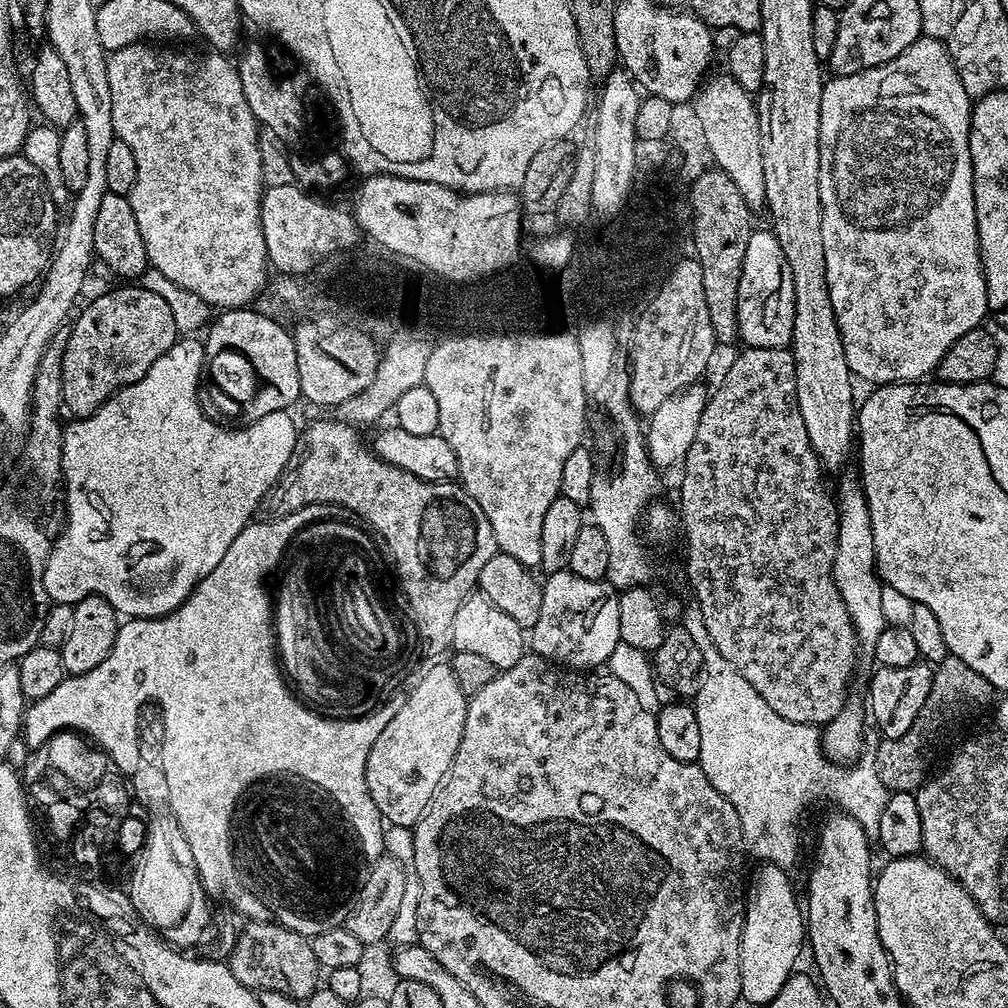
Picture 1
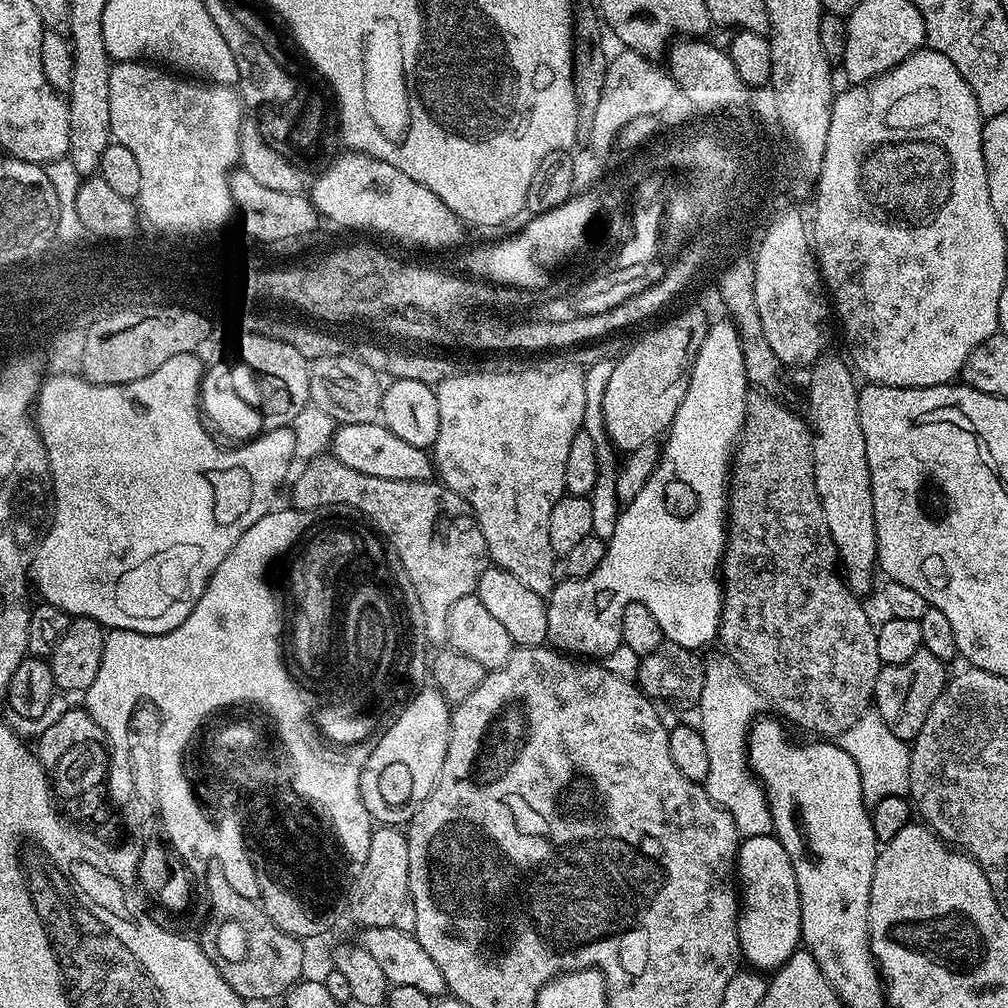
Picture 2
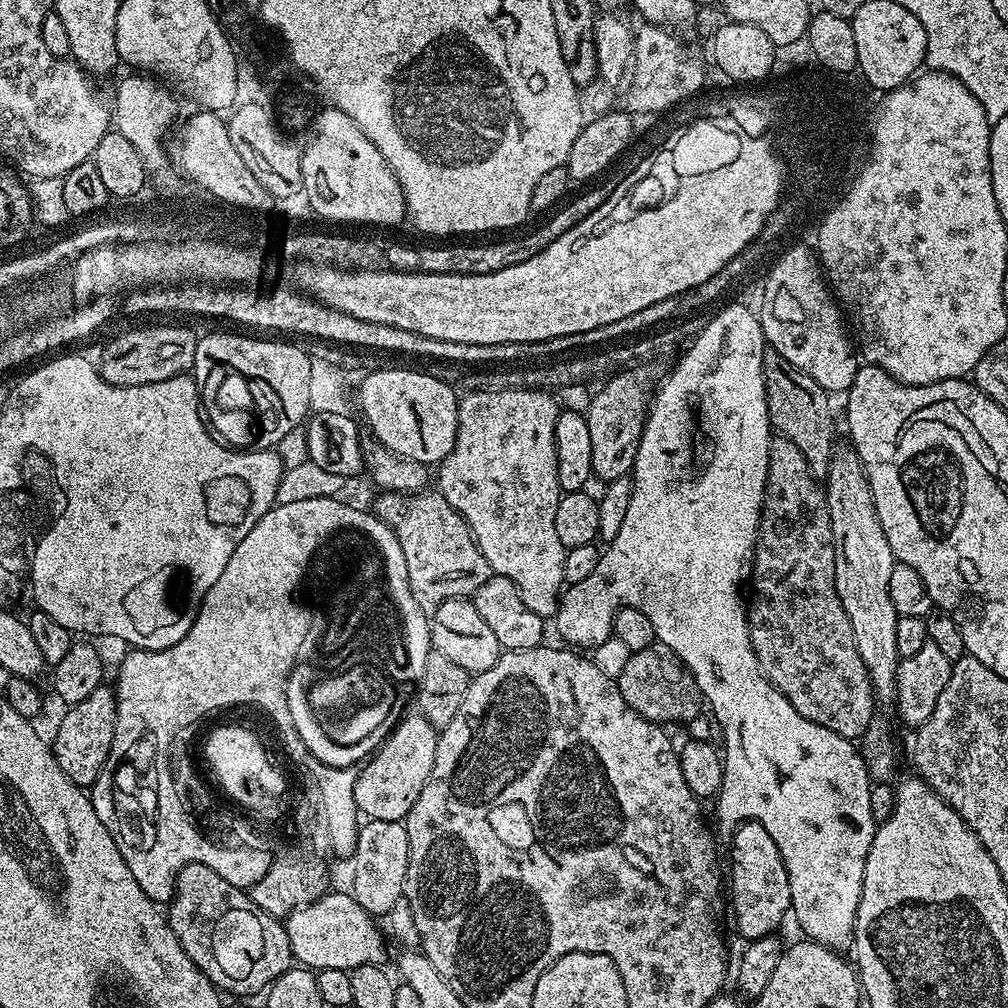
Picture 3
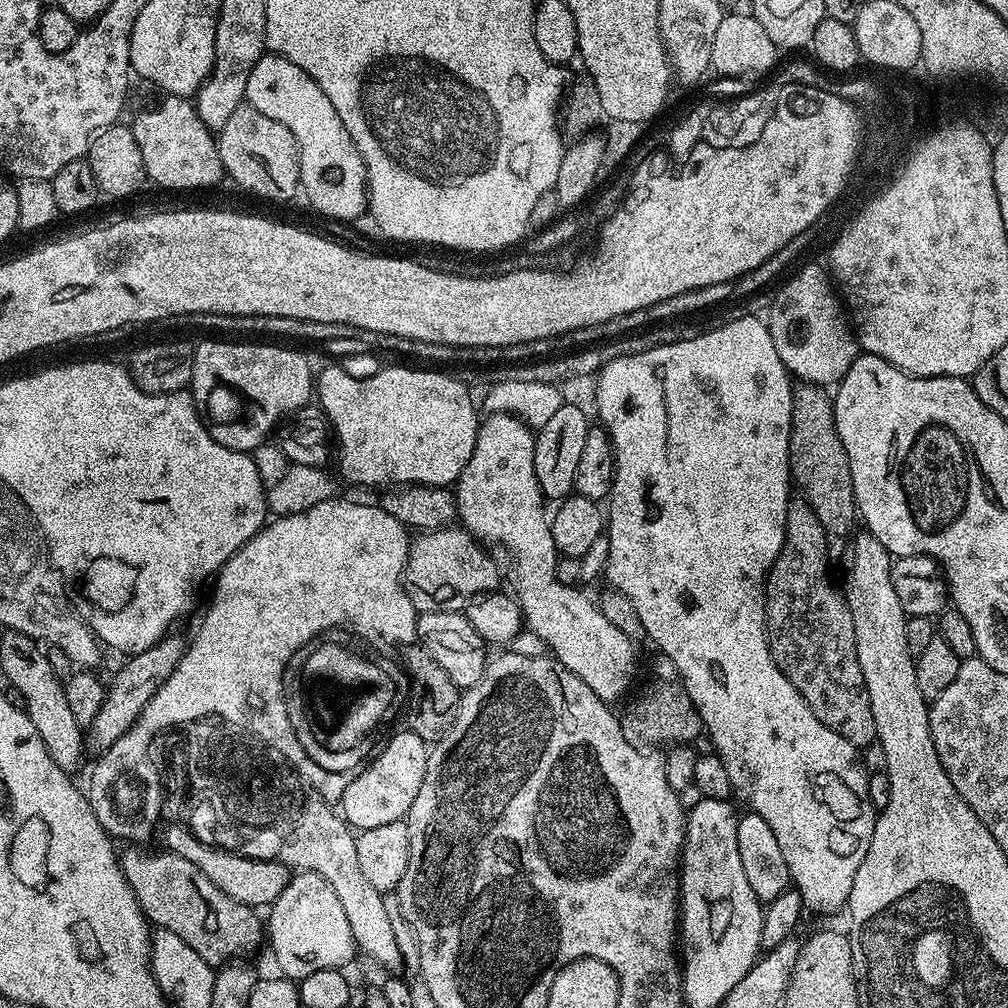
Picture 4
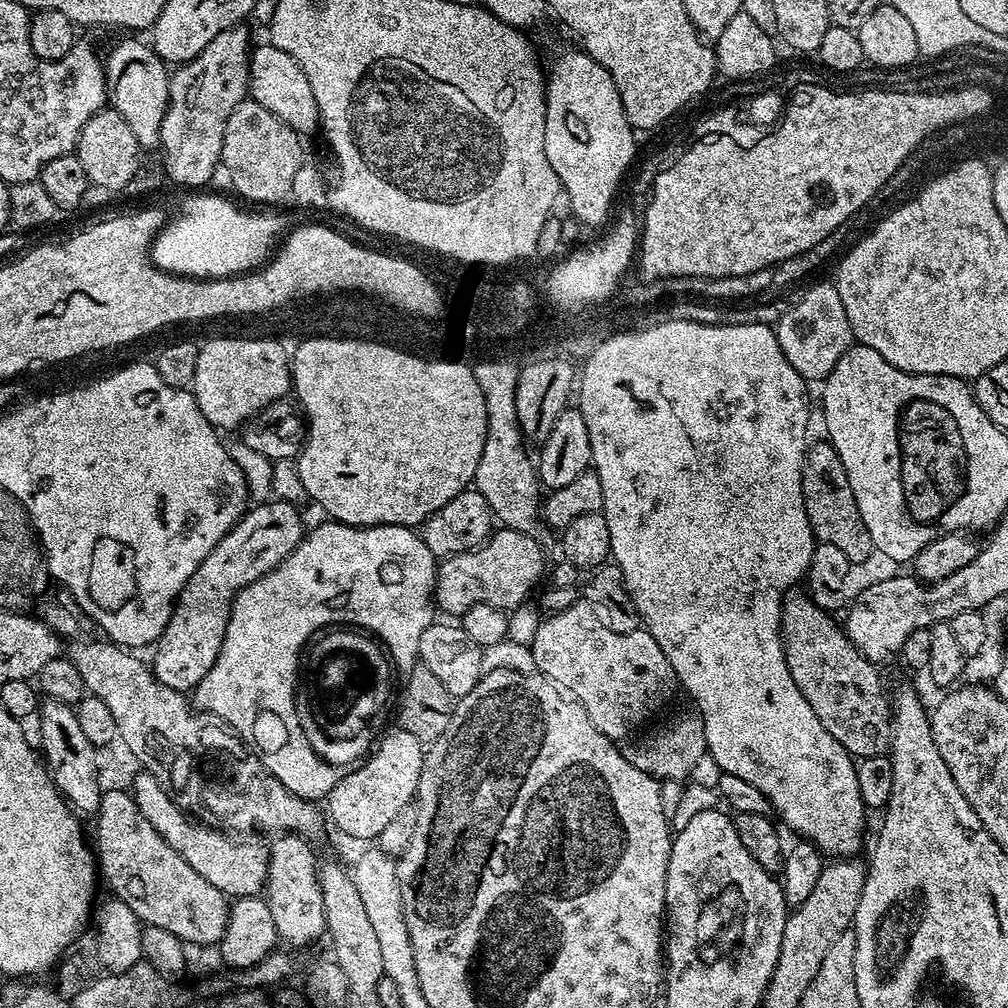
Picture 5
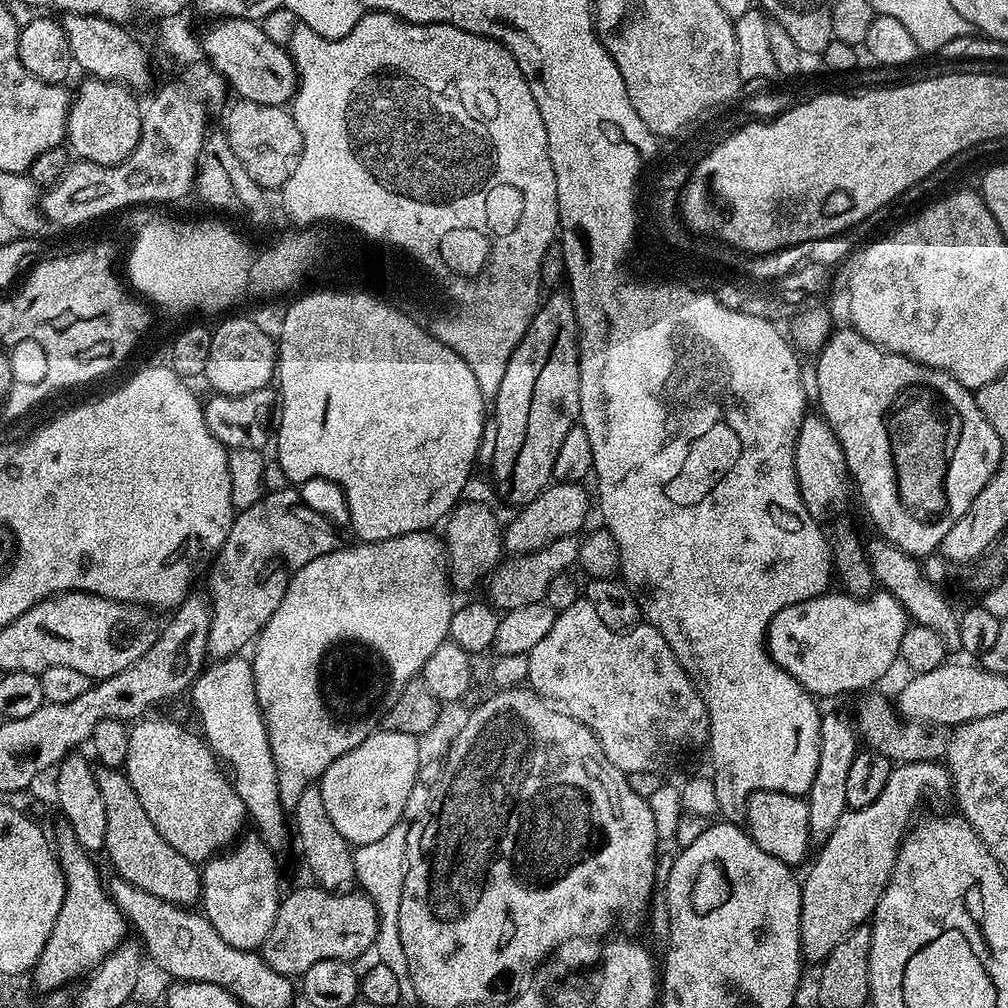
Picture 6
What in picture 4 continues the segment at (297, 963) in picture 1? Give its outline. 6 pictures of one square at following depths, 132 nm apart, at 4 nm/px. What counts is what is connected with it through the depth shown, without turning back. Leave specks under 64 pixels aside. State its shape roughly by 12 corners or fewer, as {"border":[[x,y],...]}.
{"border":[[140,846],[120,868],[149,925],[208,964],[265,939],[251,907],[174,852]]}

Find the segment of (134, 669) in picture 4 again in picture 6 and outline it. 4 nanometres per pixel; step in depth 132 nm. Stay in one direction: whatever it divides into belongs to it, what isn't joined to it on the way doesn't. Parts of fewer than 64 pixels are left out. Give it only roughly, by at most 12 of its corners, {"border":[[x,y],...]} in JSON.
{"border":[[292,486],[235,513],[207,569],[209,657],[243,653],[292,575],[341,547]]}

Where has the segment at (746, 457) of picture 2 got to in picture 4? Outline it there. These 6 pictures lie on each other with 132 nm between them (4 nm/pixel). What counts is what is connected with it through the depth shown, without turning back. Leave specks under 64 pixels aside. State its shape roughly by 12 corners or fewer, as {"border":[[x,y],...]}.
{"border":[[792,498],[764,581],[774,662],[815,723],[875,745],[828,532]]}

